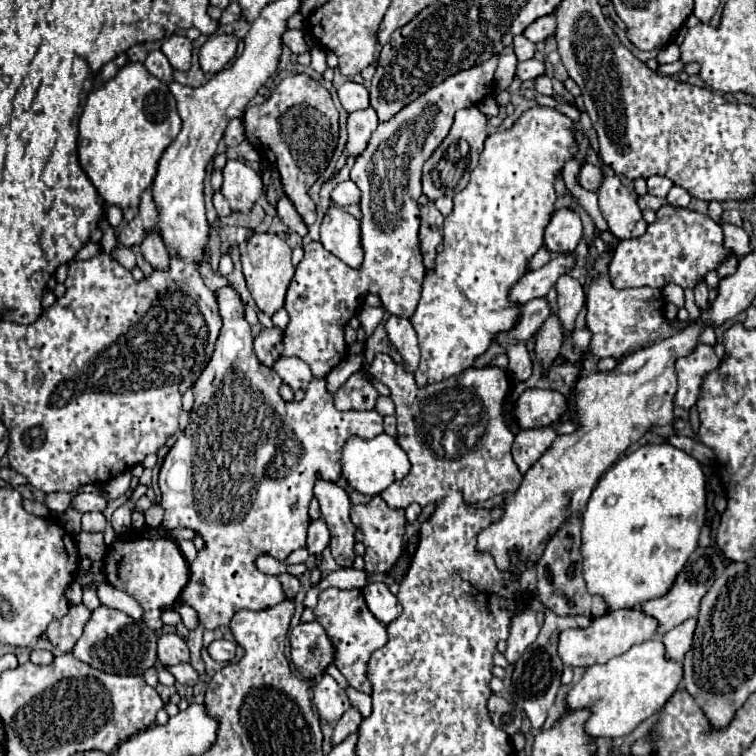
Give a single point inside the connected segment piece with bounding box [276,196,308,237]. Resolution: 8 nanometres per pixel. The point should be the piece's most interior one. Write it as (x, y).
(286, 211)

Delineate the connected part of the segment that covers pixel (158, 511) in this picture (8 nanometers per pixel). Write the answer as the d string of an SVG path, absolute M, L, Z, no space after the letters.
M154 503L154 505L144 513L146 523L148 523L150 527L160 527L160 525L162 525L162 515L164 515L164 509L162 509L158 503Z

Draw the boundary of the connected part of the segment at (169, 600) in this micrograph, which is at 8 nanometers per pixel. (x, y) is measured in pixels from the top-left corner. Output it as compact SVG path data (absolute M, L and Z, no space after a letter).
M136 537L136 539L114 539L108 545L108 553L104 557L104 575L114 587L126 591L130 597L134 597L140 603L140 607L144 609L142 621L150 629L158 631L164 627L160 619L162 611L170 609L178 599L178 595L182 593L182 589L186 587L190 569L176 541L166 537L158 539Z

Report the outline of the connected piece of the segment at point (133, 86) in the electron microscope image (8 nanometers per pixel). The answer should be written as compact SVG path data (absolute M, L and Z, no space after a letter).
M128 63L86 99L78 137L80 165L108 205L138 207L142 191L152 185L164 149L178 133L180 117L168 85L150 75L142 63Z

